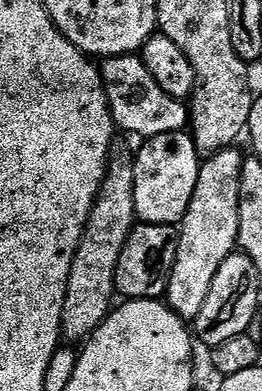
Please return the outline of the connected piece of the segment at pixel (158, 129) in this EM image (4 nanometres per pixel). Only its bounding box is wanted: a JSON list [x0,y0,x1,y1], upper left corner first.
[98,54,189,141]

